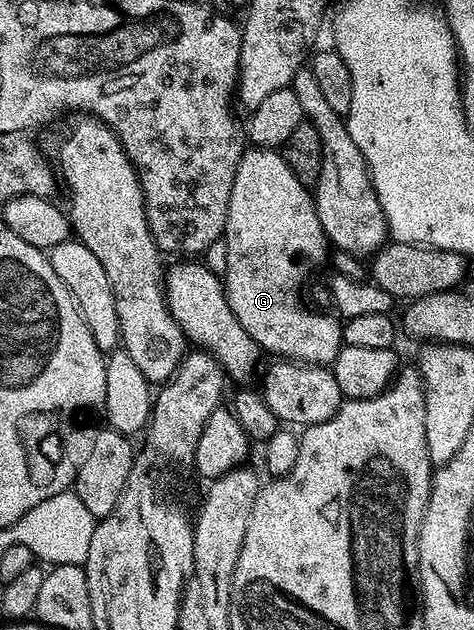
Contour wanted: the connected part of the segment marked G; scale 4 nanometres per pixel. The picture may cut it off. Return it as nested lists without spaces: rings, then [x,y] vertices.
[[[257,146],[244,150],[237,165],[237,177],[233,177],[233,193],[229,197],[227,224],[221,239],[228,245],[228,271],[221,277],[223,292],[227,295],[229,309],[233,309],[251,340],[264,352],[272,351],[275,357],[297,363],[334,364],[339,348],[344,346],[344,324],[331,315],[306,311],[299,304],[303,275],[329,259],[329,240],[321,229],[312,192],[297,181],[293,169],[289,169],[278,150]]]

